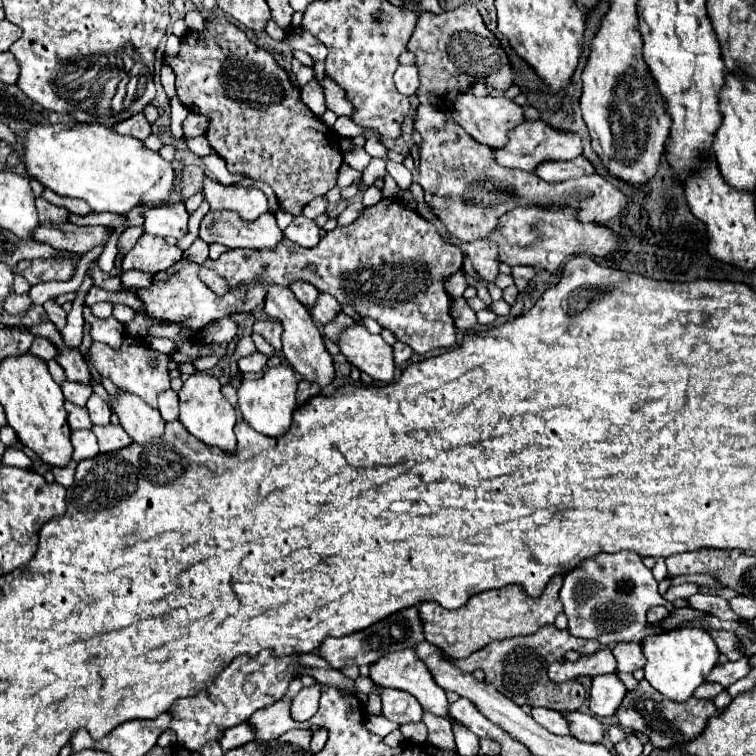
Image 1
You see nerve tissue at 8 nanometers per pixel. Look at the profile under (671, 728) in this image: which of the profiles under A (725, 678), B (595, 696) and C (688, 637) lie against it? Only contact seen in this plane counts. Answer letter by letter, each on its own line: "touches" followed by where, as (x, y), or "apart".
A: apart
B: touches (620, 702)
C: touches (664, 695)

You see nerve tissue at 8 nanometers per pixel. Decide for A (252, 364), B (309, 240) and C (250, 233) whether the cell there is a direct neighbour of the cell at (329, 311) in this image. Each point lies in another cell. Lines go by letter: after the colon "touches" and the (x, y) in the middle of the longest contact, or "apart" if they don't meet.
A: apart
B: apart
C: apart

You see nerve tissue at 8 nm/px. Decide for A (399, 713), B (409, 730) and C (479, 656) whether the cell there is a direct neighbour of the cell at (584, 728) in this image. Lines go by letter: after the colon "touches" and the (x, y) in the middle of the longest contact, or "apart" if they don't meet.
A: apart
B: apart
C: touches (568, 710)

